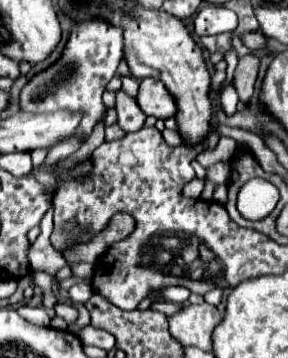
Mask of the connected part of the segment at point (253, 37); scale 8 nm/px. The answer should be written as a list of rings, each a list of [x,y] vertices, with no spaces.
[[[248,32],[248,34],[242,36],[242,42],[244,42],[244,46],[246,46],[250,52],[258,52],[258,50],[264,50],[264,48],[266,48],[268,38],[266,38],[262,32]]]

